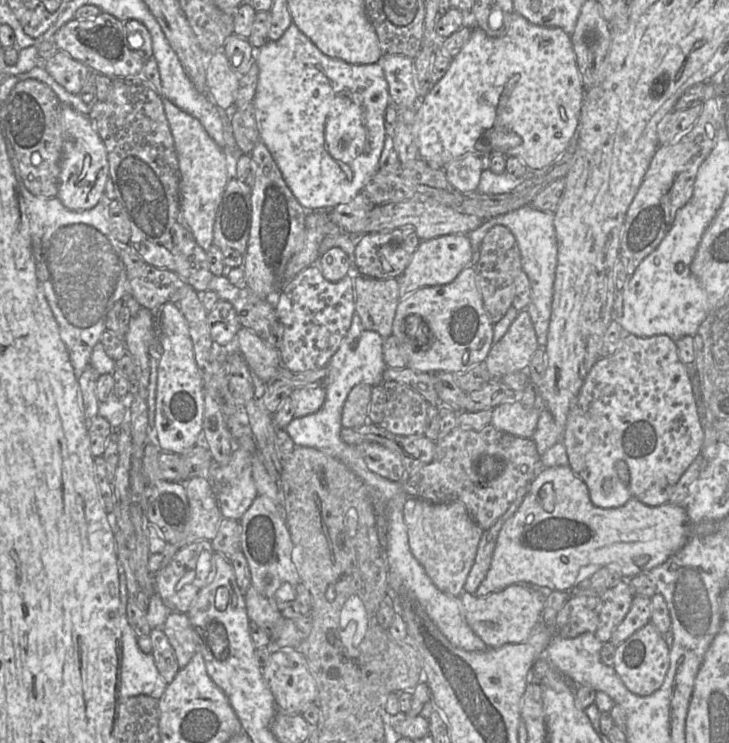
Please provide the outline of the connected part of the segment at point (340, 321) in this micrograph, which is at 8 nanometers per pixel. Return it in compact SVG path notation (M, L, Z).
M313 264L280 288L274 309L283 325L283 338L278 347L282 366L299 373L328 365L355 313L353 279L350 272L341 280L330 282L323 277L318 265Z

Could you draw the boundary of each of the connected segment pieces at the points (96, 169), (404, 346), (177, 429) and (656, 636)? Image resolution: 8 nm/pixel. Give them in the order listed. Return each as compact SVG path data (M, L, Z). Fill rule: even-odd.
M62 103L61 112L64 145L56 197L70 210L89 210L94 208L105 196L106 182L110 177L107 150L88 116Z
M468 265L451 283L422 287L401 299L396 308L392 334L398 340L406 366L412 370L422 373L462 373L483 363L487 358L493 343L493 326L484 308L475 268ZM416 315L421 320L416 329L411 326L411 332L408 334L405 331L405 320ZM422 321L429 330L428 342L432 339L432 344L425 350L416 347L416 332Z
M165 303L156 312L158 342L162 355L158 363L155 427L158 447L182 455L202 439L204 381L198 368L188 323L178 304Z
M650 621L616 647L613 668L627 689L638 696L649 696L663 684L670 665L669 647Z

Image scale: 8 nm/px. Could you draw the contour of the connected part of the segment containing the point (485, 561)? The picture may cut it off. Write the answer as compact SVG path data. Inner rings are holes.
M530 484L521 487L517 492L516 499L510 505L508 510L495 522L492 527L483 531L475 561L464 584L464 591L472 594L476 593L479 585L484 580L490 568L493 552L501 527L505 521L517 511L529 489Z

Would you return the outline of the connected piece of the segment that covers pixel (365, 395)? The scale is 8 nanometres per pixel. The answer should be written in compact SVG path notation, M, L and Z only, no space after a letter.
M359 383L350 390L342 410L342 427L355 428L368 422L371 391L372 386L365 383Z

